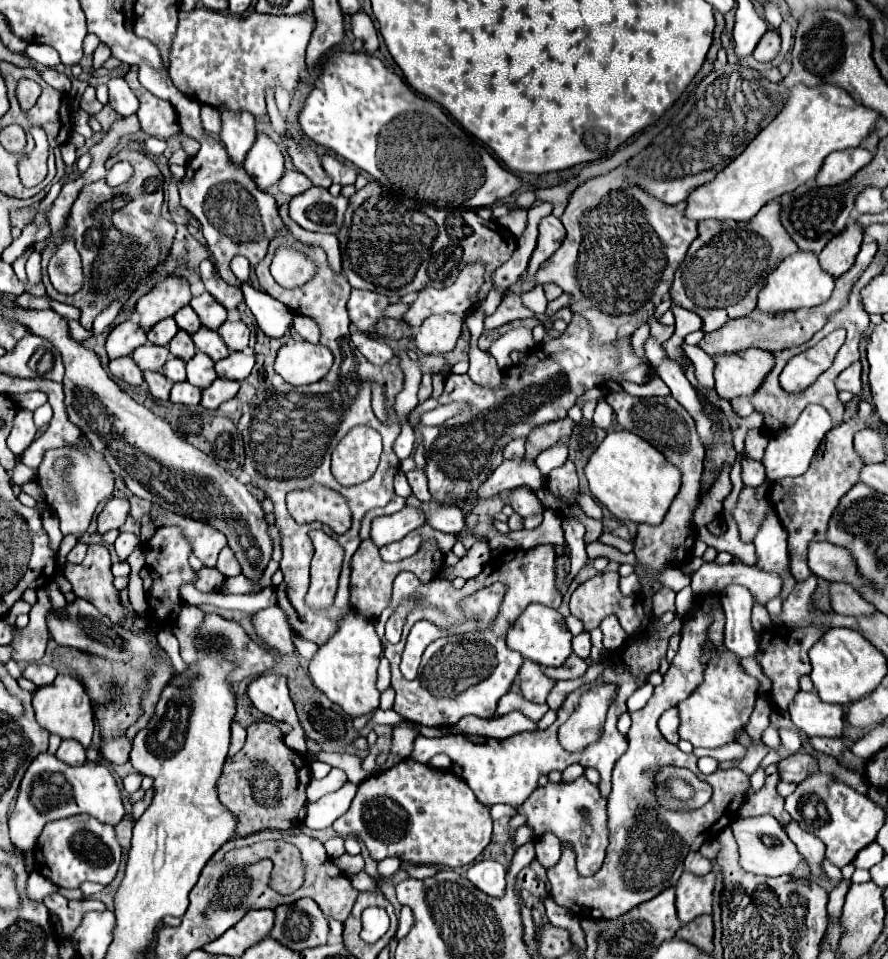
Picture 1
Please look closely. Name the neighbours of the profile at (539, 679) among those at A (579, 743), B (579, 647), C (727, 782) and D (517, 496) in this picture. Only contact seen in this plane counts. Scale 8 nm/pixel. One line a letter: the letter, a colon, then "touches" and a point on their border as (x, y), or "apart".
A: apart
B: apart
C: apart
D: apart

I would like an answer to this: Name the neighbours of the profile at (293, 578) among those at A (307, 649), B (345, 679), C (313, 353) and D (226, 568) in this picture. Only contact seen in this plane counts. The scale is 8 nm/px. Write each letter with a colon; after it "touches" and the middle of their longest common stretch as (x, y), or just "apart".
A: touches (306, 638)
B: touches (336, 627)
C: touches (324, 376)
D: apart

